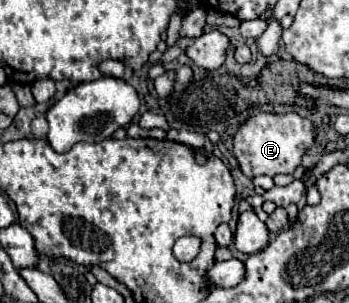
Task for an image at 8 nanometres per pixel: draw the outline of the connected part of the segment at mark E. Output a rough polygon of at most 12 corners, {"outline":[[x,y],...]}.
{"outline":[[298,113],[248,117],[232,137],[246,177],[294,173],[316,127]]}

